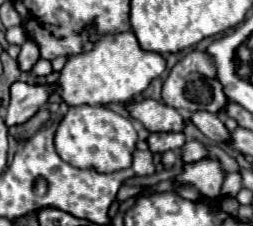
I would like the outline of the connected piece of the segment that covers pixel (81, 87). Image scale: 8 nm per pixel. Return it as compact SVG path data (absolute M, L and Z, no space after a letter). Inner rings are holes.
M133 30L119 34L101 34L93 42L93 48L81 54L75 54L67 60L61 70L59 84L61 96L69 106L91 104L103 106L109 102L123 104L141 94L153 78L165 70L165 58L157 52L147 52L139 46Z

